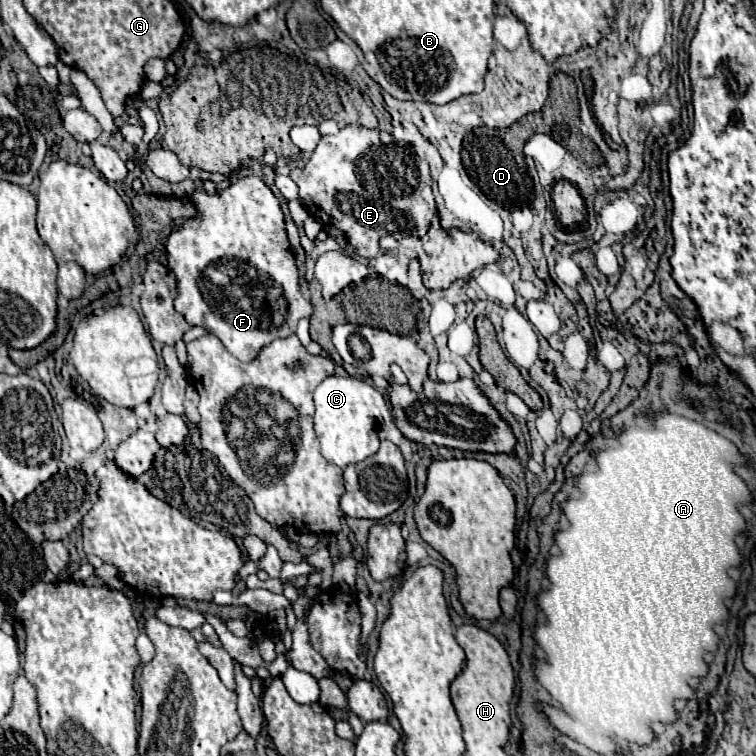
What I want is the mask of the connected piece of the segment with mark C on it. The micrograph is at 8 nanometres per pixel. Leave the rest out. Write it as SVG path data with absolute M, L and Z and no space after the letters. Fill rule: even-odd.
M326 377L314 391L314 403L314 431L318 435L322 455L338 467L346 467L374 455L380 441L386 439L386 433L392 427L392 415L382 393L356 377Z

